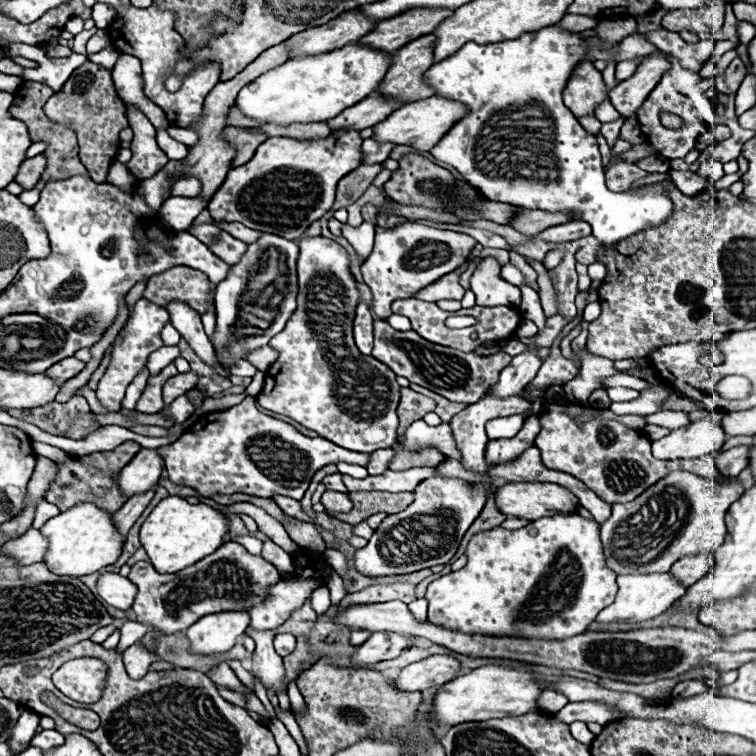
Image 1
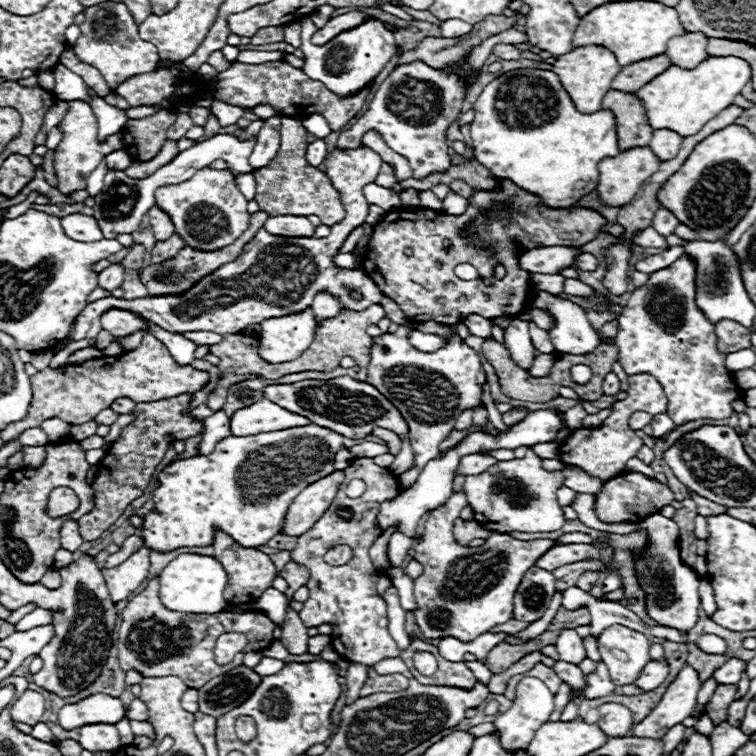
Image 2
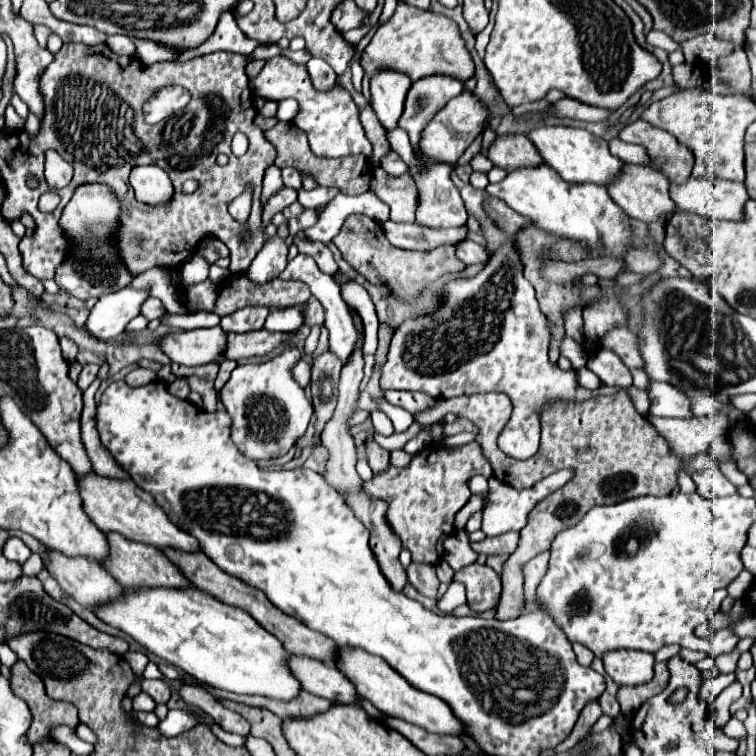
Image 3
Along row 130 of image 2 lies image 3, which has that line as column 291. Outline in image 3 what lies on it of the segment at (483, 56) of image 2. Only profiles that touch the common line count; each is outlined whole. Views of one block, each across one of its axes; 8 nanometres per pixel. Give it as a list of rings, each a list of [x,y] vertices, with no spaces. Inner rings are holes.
[[[288,344],[278,356],[266,362],[248,362],[234,368],[230,380],[224,384],[220,398],[232,416],[232,442],[252,460],[284,456],[296,440],[306,432],[312,404],[306,392],[296,384],[290,370],[300,360],[294,344]]]

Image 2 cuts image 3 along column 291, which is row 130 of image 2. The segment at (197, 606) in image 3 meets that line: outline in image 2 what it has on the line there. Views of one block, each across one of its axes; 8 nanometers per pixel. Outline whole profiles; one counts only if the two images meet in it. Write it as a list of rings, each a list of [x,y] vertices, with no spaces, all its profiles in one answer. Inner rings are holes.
[[[714,56],[706,58],[692,70],[670,66],[664,74],[656,76],[648,86],[636,92],[646,108],[646,118],[652,130],[676,130],[680,136],[692,136],[714,118],[718,112],[728,108],[736,94],[750,82],[750,66],[736,56]]]

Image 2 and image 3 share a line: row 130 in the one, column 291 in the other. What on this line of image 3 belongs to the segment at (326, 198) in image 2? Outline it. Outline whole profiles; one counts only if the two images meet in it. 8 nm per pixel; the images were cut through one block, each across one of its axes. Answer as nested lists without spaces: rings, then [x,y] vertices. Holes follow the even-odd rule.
[[[246,272],[230,274],[218,286],[218,298],[214,312],[218,316],[228,316],[244,306],[270,306],[270,308],[290,308],[304,304],[310,298],[310,288],[300,282],[286,282],[274,278],[266,284],[256,284]]]

